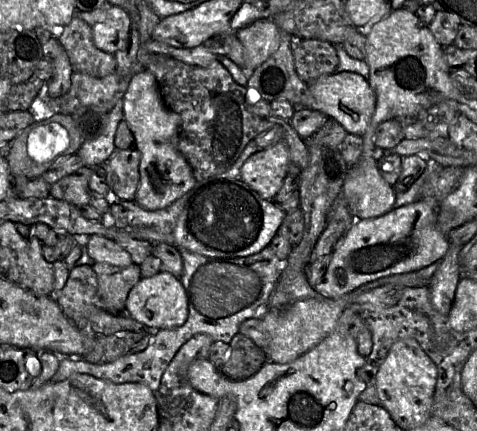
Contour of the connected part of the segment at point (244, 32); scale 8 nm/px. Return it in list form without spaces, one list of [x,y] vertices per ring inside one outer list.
[[[268,18],[258,19],[238,30],[237,38],[244,48],[245,67],[254,70],[279,47],[280,31]]]

